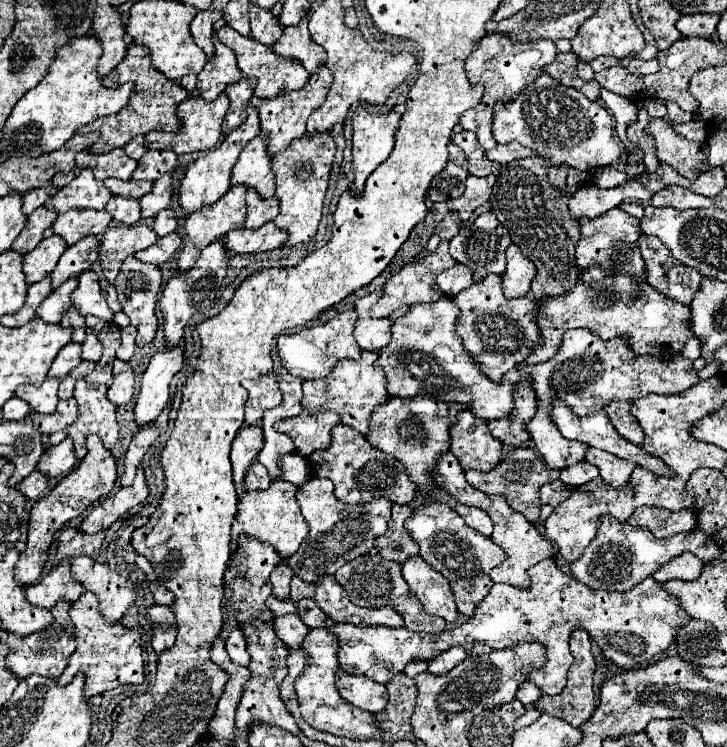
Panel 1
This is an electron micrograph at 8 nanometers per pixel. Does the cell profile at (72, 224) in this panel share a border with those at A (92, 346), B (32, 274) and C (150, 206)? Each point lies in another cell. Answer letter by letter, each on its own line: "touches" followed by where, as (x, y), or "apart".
A: apart
B: touches (61, 239)
C: apart

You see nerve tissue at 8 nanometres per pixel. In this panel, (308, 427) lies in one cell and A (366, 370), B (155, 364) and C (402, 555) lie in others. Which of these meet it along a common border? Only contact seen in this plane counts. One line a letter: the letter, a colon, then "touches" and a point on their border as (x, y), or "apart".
A: touches (326, 410)
B: apart
C: apart

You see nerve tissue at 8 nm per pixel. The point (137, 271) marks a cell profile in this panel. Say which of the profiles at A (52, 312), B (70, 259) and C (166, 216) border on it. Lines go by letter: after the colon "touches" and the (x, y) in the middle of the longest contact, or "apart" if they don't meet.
A: apart
B: apart
C: apart

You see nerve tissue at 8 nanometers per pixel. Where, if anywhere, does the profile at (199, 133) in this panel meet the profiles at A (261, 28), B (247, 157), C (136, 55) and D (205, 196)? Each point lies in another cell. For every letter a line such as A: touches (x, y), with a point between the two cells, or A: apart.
A: apart
B: apart
C: touches (176, 116)
D: touches (210, 149)

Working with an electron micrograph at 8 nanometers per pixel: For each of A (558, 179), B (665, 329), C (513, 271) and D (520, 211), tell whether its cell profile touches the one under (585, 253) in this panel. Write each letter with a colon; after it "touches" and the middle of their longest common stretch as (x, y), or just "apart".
A: apart
B: touches (613, 272)
C: apart
D: touches (576, 245)

